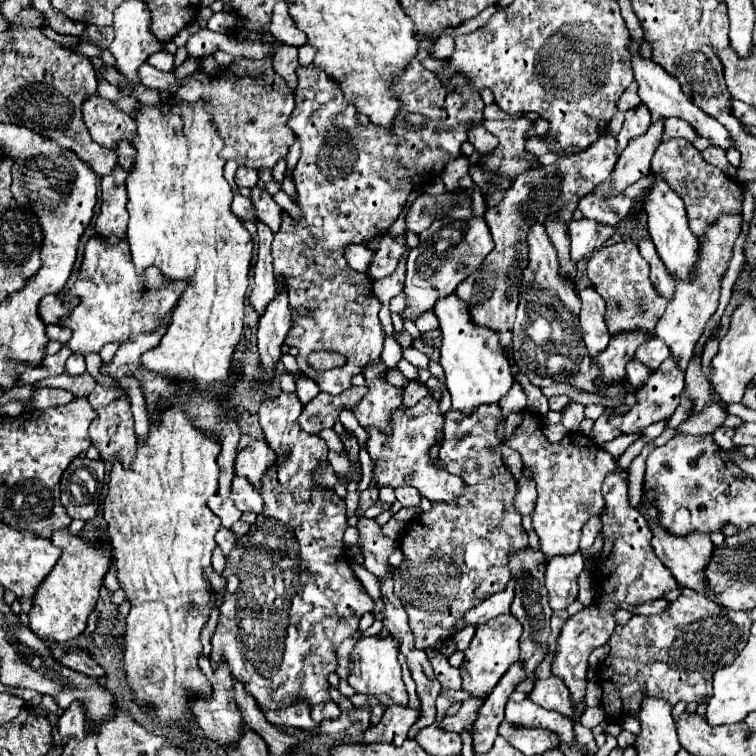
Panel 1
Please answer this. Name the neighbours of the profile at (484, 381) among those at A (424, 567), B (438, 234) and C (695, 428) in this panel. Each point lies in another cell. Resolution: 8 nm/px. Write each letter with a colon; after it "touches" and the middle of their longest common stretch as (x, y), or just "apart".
A: touches (475, 410)
B: touches (441, 298)
C: apart

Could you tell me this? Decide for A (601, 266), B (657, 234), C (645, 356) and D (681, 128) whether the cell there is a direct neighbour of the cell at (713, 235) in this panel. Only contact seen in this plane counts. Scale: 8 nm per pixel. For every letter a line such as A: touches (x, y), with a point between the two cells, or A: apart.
A: touches (660, 317)
B: touches (694, 267)
C: touches (665, 343)
D: apart

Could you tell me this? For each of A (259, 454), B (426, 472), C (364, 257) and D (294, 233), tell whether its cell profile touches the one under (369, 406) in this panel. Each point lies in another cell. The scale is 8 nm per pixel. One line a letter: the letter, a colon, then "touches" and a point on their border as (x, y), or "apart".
A: apart
B: touches (390, 422)
C: apart
D: touches (369, 365)

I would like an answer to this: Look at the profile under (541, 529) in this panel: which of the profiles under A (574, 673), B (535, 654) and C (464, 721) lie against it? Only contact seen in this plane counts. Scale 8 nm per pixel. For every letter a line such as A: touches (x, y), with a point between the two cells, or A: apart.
A: touches (601, 490)
B: touches (543, 554)
C: apart

